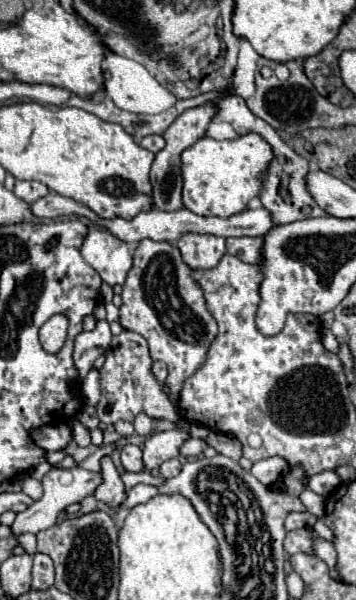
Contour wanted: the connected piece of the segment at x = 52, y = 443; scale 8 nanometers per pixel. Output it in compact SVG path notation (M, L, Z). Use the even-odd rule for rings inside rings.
M52 423L30 431L30 439L44 451L58 451L72 441L72 433L64 423Z

